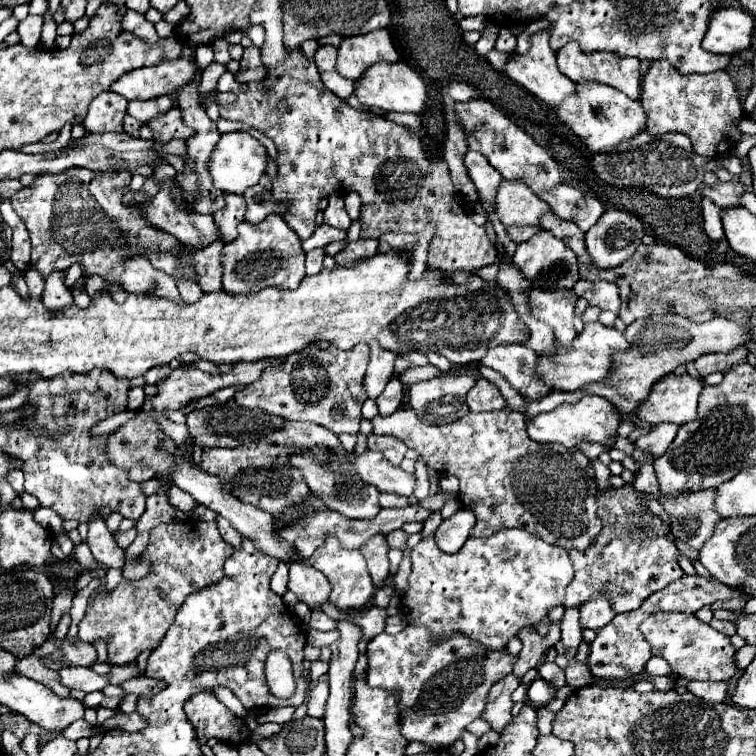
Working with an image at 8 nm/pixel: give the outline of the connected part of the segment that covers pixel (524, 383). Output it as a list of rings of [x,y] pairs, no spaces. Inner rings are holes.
[[[503,343],[497,347],[489,347],[481,365],[495,369],[501,373],[513,389],[523,393],[527,399],[545,397],[551,387],[543,383],[537,373],[539,355],[533,349],[527,349],[523,343]]]

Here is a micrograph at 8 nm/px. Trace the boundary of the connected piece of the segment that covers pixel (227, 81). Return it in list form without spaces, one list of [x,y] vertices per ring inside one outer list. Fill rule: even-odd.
[[[223,73],[221,75],[221,79],[219,79],[219,85],[217,85],[217,91],[221,91],[221,93],[237,93],[241,89],[241,83],[239,81],[235,81],[235,77],[233,77],[233,73]]]

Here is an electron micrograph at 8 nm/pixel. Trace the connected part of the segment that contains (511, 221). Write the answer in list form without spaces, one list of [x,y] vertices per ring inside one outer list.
[[[503,179],[497,187],[497,219],[509,225],[537,225],[539,215],[549,211],[549,205],[541,201],[523,181]]]

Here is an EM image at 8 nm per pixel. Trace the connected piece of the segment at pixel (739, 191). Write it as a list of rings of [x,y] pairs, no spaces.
[[[733,179],[729,183],[717,183],[711,189],[703,189],[703,197],[711,197],[719,207],[739,207],[739,197],[745,193],[745,187]]]

